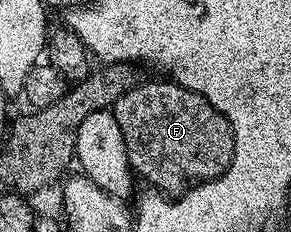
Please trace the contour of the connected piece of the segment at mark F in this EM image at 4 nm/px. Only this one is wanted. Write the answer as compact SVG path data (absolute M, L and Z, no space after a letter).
M139 82L128 93L120 96L112 110L116 125L120 125L120 133L124 133L130 170L139 180L147 179L151 188L167 196L177 197L189 191L196 183L207 183L224 174L226 166L232 161L234 138L228 121L204 96L184 89L179 83L162 82L166 83Z

